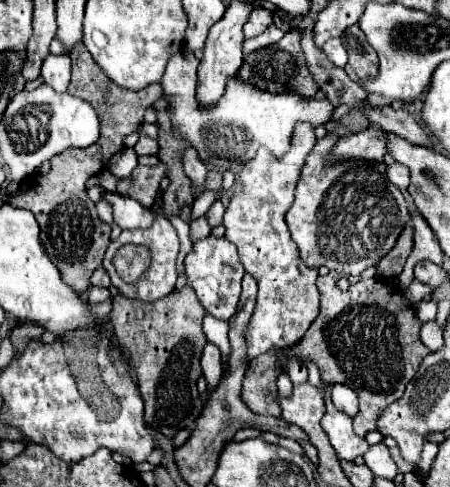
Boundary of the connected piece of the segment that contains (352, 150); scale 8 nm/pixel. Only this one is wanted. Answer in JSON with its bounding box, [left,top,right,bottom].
[334,127,388,161]

